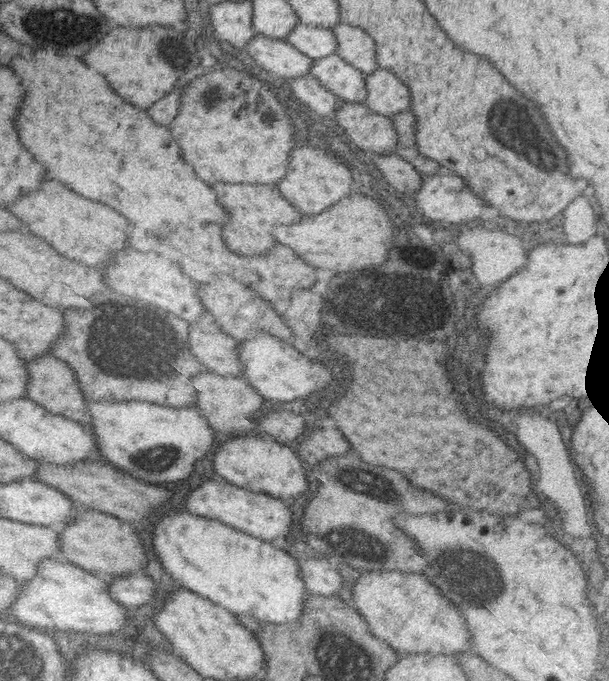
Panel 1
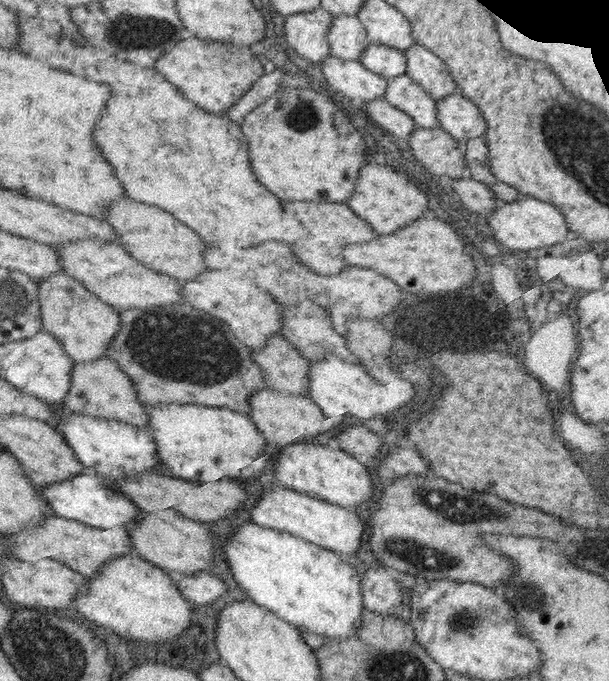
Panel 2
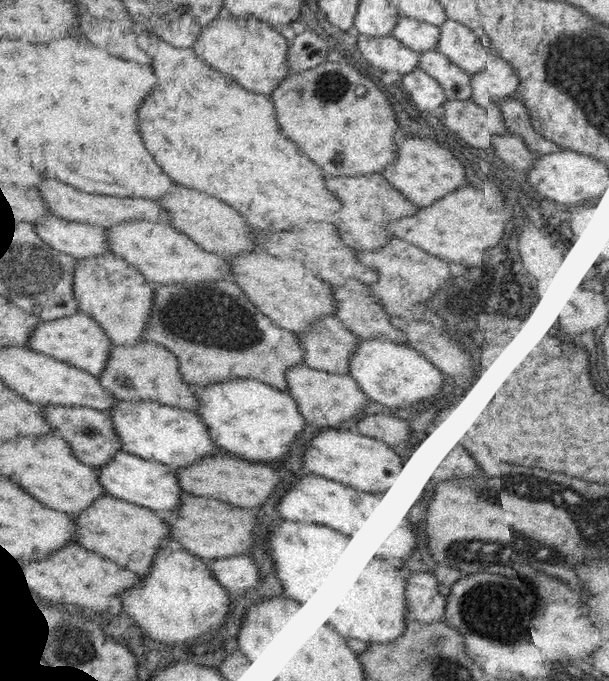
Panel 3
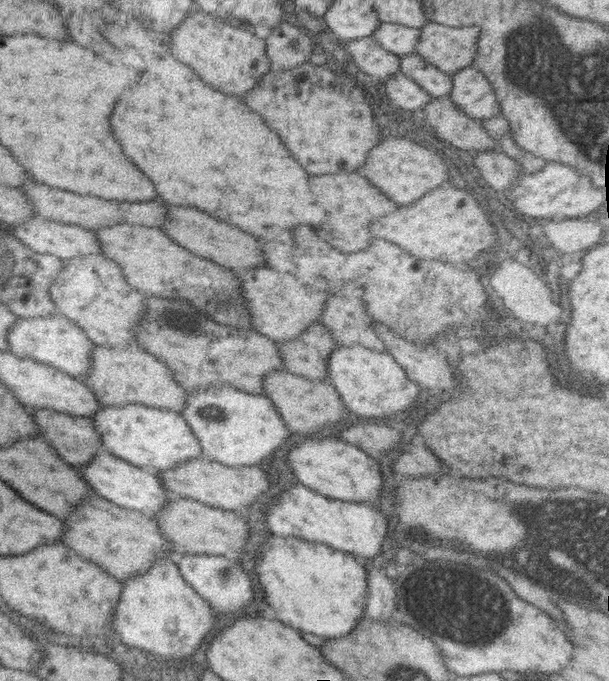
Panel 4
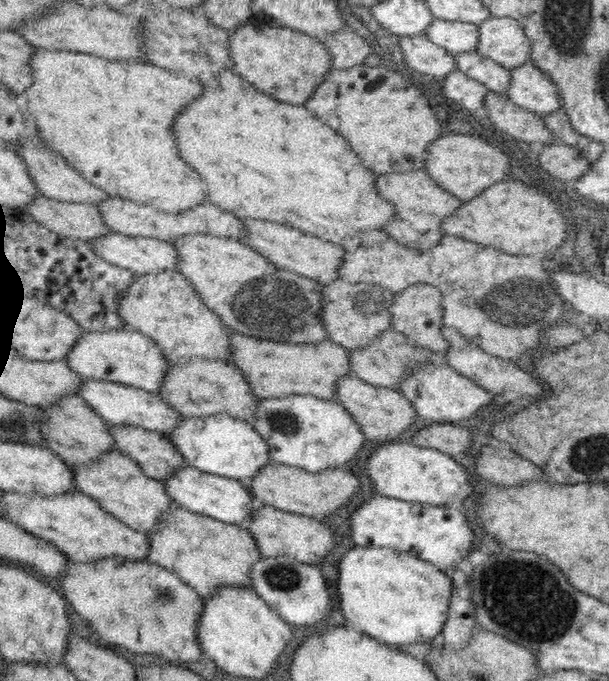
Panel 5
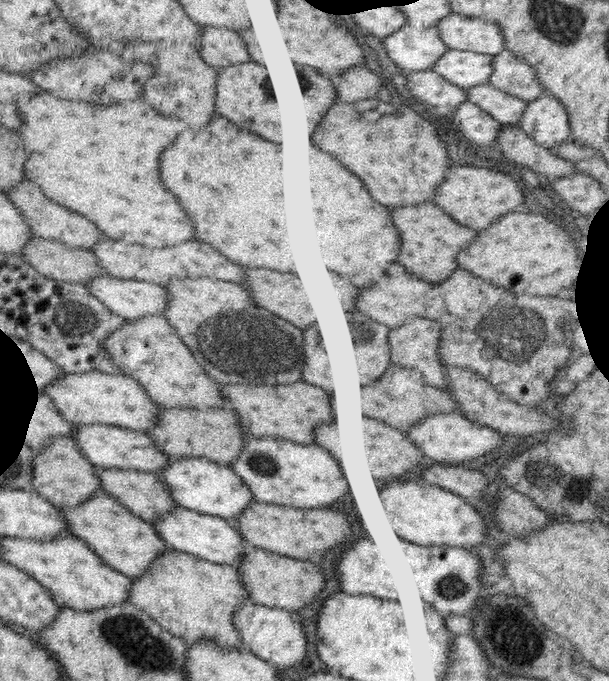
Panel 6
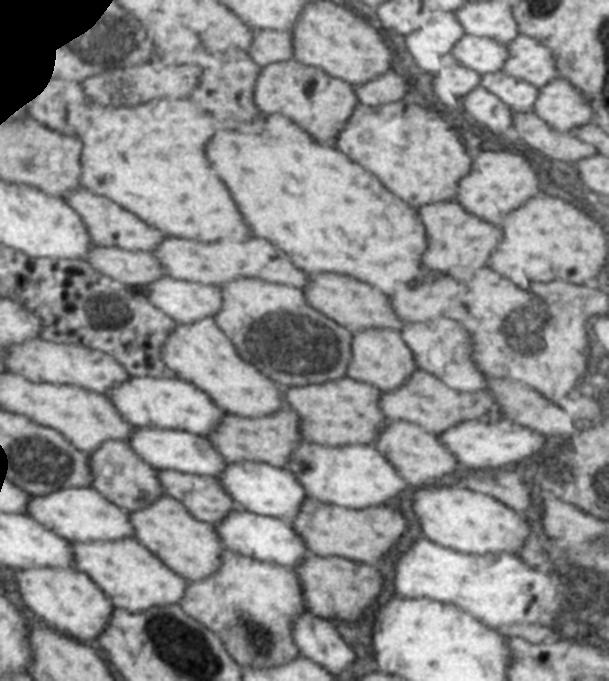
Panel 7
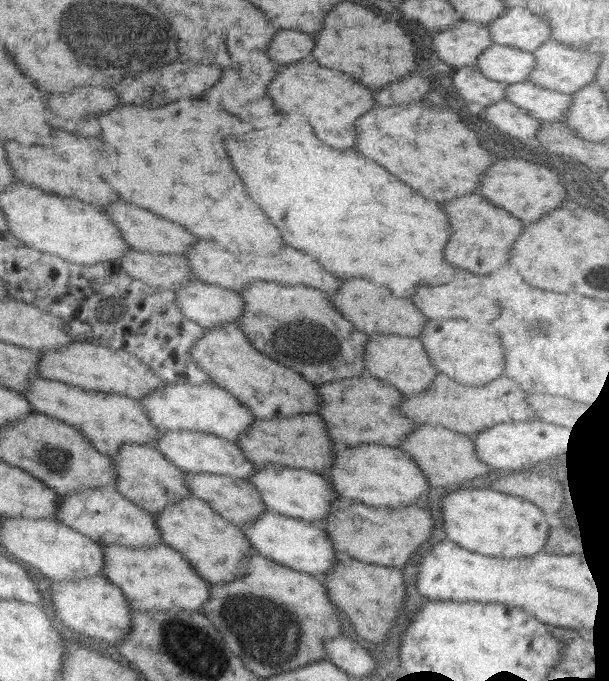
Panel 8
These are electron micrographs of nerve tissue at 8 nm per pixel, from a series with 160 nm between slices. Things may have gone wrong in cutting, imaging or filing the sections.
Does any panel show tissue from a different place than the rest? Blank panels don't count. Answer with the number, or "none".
none

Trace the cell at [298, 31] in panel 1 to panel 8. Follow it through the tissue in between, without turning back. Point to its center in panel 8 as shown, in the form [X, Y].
[506, 65]

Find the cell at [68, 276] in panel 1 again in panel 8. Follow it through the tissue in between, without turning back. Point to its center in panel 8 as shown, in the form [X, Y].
[295, 325]

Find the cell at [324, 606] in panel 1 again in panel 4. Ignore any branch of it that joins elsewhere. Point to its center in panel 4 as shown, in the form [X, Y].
[389, 665]

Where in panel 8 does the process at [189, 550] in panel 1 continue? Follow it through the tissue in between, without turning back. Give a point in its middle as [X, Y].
[481, 648]

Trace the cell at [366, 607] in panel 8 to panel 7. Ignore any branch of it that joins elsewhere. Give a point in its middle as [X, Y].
[333, 587]

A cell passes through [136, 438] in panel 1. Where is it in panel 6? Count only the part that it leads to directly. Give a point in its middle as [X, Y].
[278, 471]

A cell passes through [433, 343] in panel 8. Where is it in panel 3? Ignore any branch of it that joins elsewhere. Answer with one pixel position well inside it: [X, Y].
[362, 315]

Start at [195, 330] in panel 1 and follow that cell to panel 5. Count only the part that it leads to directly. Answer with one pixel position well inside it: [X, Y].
[384, 364]

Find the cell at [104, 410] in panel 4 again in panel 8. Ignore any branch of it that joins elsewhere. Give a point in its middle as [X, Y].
[303, 495]

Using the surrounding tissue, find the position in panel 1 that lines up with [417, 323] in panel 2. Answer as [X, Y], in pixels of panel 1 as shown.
[375, 305]

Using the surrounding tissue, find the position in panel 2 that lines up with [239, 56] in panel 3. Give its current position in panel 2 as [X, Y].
[221, 84]

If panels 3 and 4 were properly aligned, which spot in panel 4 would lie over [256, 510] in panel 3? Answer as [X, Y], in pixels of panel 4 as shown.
[207, 503]

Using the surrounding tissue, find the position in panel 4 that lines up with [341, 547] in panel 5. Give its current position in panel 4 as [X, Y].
[291, 551]

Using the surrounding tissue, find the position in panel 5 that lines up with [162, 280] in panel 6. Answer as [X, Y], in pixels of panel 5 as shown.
[204, 248]

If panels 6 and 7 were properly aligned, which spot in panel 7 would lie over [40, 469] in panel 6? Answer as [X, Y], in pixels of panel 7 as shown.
[69, 462]

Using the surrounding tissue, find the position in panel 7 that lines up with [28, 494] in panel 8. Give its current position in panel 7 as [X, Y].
[31, 501]

